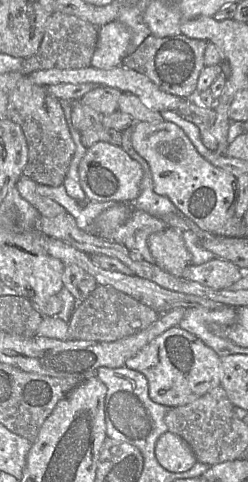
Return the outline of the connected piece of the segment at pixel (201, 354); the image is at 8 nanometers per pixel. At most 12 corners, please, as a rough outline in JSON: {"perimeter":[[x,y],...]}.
{"perimeter":[[172,327],[125,363],[152,401],[187,405],[221,386],[221,358]]}

